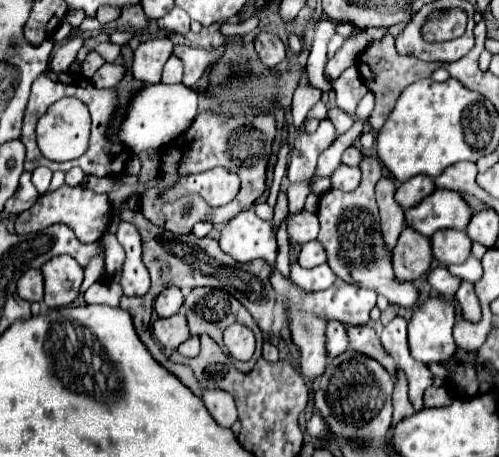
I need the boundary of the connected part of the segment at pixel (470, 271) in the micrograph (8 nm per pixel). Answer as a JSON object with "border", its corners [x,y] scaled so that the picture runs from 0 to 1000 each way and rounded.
{"border":[[[948,558],[932,575],[924,575],[924,580],[900,580],[900,593],[908,602],[932,611],[932,615],[944,615],[944,619],[952,619],[964,606],[964,597],[968,597],[964,571],[956,562],[948,562]]]}

